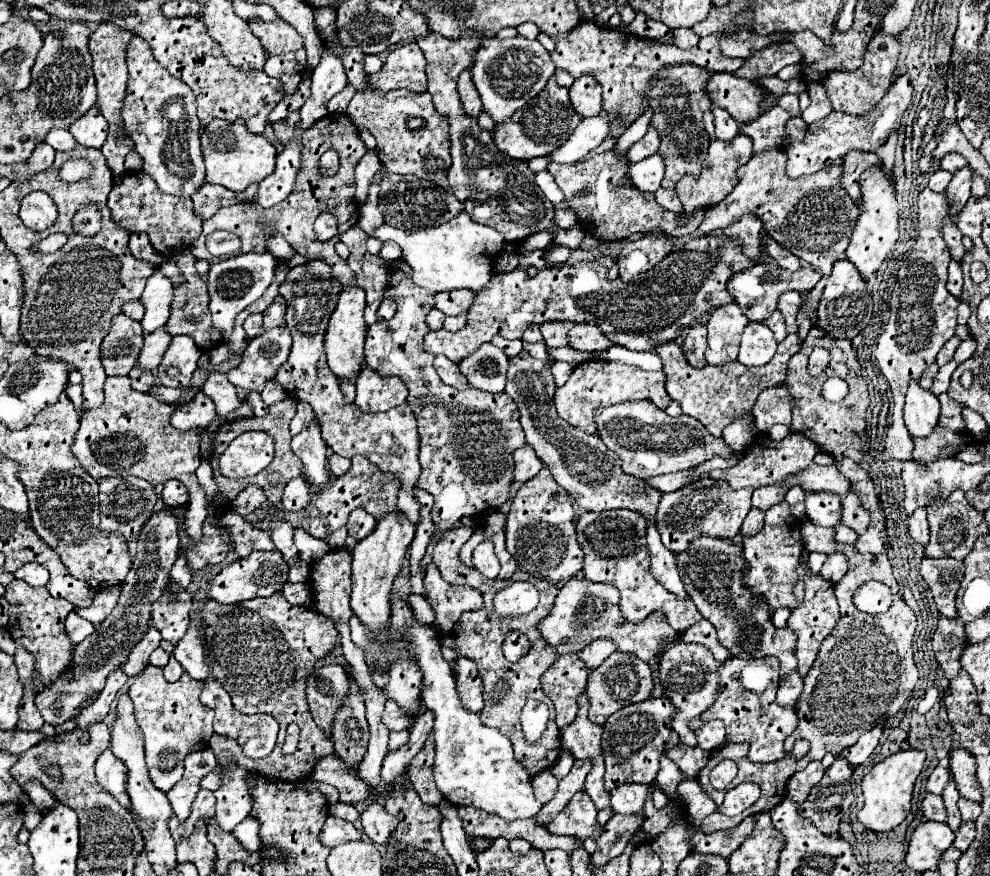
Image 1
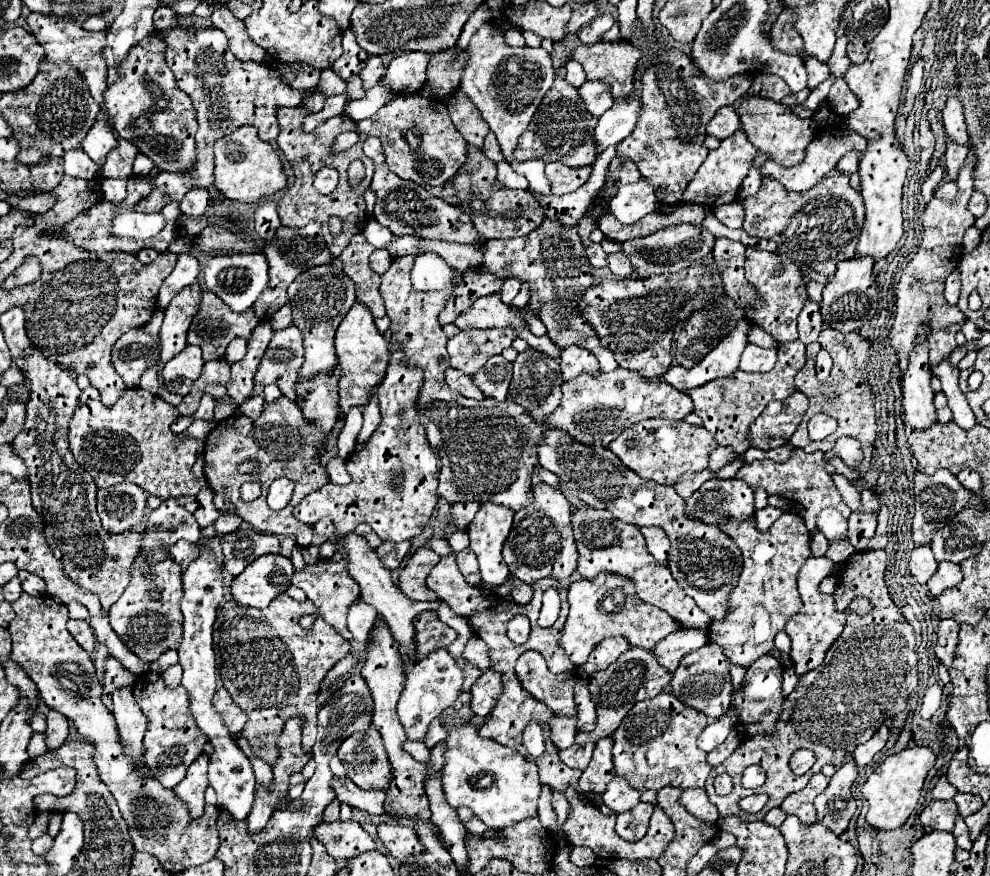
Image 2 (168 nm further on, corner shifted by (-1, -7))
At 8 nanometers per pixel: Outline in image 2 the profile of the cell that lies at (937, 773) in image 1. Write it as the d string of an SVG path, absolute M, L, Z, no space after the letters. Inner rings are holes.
M941 775L931 793L933 793L933 799L943 799L943 801L947 801L947 799L953 799L953 795L957 793L957 789L947 781L945 775Z

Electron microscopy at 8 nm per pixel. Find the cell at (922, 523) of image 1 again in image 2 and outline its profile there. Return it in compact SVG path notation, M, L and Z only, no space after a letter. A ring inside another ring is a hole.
M919 545L911 551L911 559L909 559L909 567L911 567L911 575L919 581L919 583L927 583L927 579L937 571L937 561L933 557L933 551L929 545Z

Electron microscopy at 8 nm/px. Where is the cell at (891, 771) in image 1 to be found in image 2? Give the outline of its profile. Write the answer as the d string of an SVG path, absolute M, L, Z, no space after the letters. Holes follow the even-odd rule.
M907 747L897 755L887 757L871 775L869 779L863 783L861 793L863 797L869 801L869 811L867 811L867 823L875 829L881 831L893 831L897 827L901 827L909 815L913 813L925 777L929 773L929 769L935 765L935 753L929 747Z

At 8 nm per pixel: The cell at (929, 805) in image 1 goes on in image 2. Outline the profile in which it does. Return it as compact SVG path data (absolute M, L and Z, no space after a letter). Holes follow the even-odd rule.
M931 801L919 815L923 827L951 831L955 825L957 807L955 801Z

